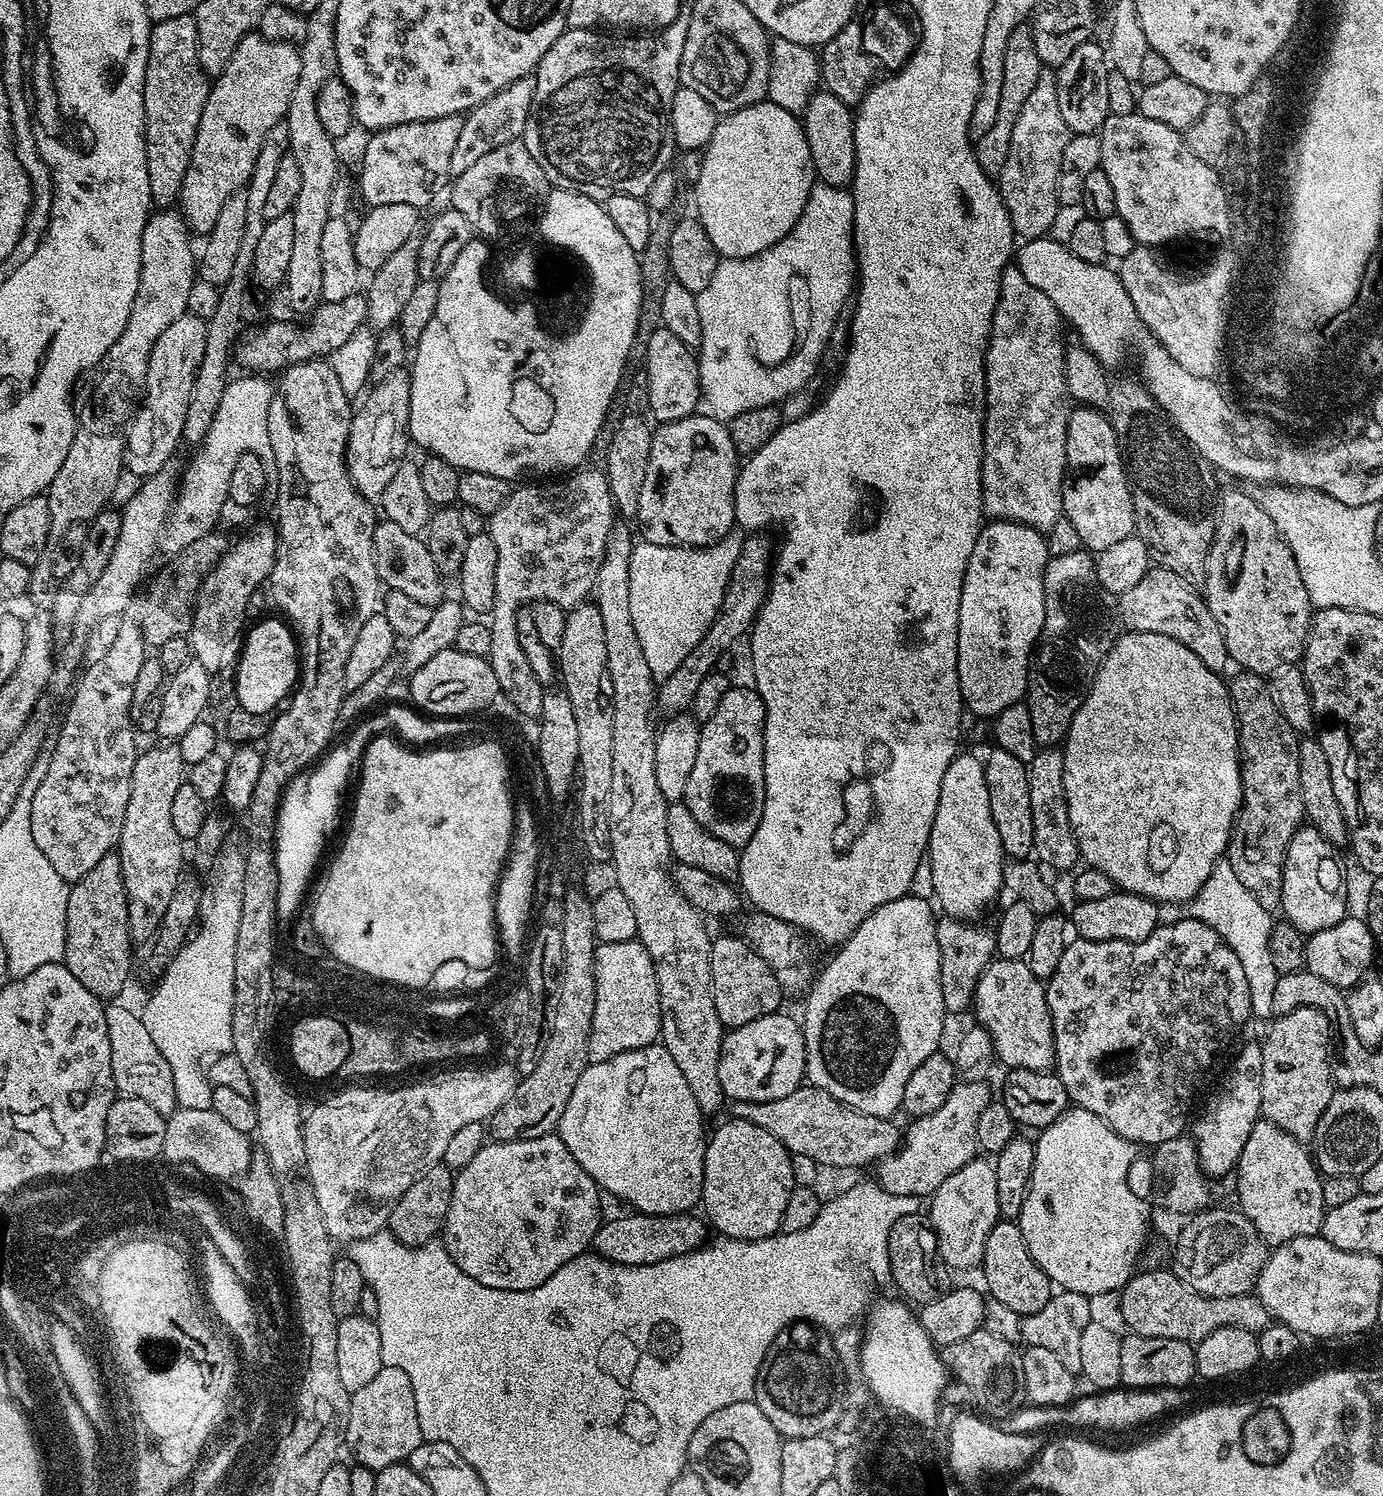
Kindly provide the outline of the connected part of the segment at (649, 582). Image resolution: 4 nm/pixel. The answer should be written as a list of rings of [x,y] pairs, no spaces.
[[[729,534],[707,548],[671,548],[647,542],[637,543],[633,547],[630,558],[630,615],[634,617],[634,634],[638,634],[653,680],[659,682],[674,674],[674,670],[682,666],[682,658],[686,658],[686,654],[698,646],[706,630],[715,622],[717,611],[724,601],[724,588],[740,553],[741,541],[734,537]]]

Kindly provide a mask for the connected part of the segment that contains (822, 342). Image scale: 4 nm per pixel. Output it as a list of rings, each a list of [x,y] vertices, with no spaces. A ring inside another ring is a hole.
[[[820,182],[813,187],[810,198],[798,218],[798,222],[774,246],[762,250],[762,254],[754,254],[750,258],[741,260],[721,259],[714,270],[714,278],[710,278],[710,286],[706,290],[696,293],[698,302],[698,318],[702,318],[702,342],[698,349],[698,359],[700,362],[700,395],[703,403],[708,404],[707,411],[711,415],[729,422],[736,415],[744,411],[754,410],[760,407],[770,407],[779,405],[787,401],[789,397],[803,393],[808,383],[812,380],[812,375],[818,372],[821,367],[823,352],[828,346],[828,340],[831,338],[831,332],[838,322],[839,312],[849,303],[850,297],[854,292],[854,281],[856,275],[856,254],[852,243],[852,229],[854,228],[854,202],[852,193],[845,187],[835,188],[829,184]]]

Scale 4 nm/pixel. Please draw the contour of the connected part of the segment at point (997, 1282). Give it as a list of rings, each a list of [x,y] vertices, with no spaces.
[[[1001,1219],[990,1230],[990,1238],[986,1238],[984,1251],[984,1284],[987,1295],[993,1300],[1003,1302],[1009,1310],[1014,1310],[1021,1318],[1030,1314],[1038,1314],[1046,1302],[1054,1295],[1054,1285],[1048,1275],[1030,1258],[1030,1250],[1026,1250],[1026,1242],[1022,1238],[1019,1223]]]

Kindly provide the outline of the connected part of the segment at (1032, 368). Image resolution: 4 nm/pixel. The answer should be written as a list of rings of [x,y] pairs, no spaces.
[[[1015,266],[1004,269],[1000,275],[1000,301],[994,310],[992,329],[988,339],[988,349],[984,355],[984,461],[982,462],[982,494],[984,495],[984,515],[992,520],[1013,520],[1016,524],[1029,524],[1030,527],[1038,529],[1039,532],[1047,534],[1051,527],[1062,517],[1064,507],[1062,506],[1062,486],[1064,485],[1064,467],[1066,466],[1066,430],[1068,429],[1068,414],[1070,411],[1070,397],[1066,386],[1066,374],[1064,373],[1064,340],[1066,325],[1060,312],[1042,294],[1022,278],[1022,270]]]

